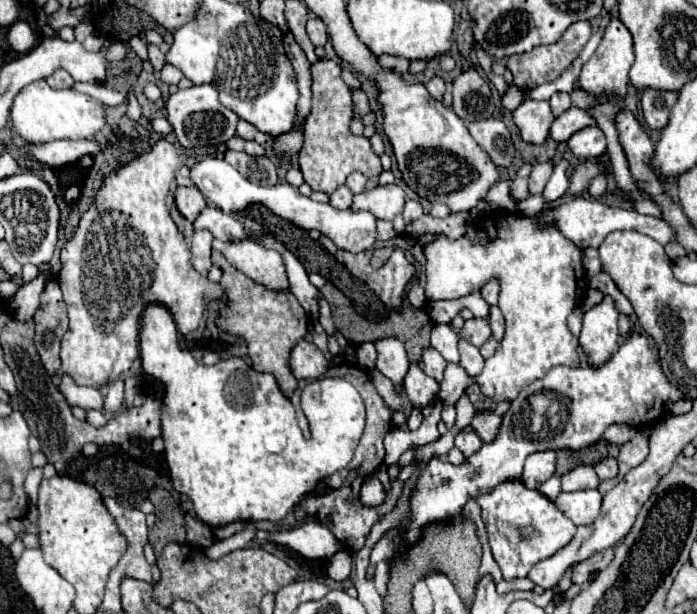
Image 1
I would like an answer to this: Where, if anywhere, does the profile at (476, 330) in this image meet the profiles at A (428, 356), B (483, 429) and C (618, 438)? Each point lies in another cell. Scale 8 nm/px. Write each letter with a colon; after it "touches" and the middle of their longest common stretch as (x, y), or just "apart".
A: apart
B: apart
C: apart

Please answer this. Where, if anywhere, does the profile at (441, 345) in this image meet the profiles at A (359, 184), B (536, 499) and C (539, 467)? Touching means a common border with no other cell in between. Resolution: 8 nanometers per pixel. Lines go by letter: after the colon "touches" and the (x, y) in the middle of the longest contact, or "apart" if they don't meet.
A: apart
B: apart
C: apart

